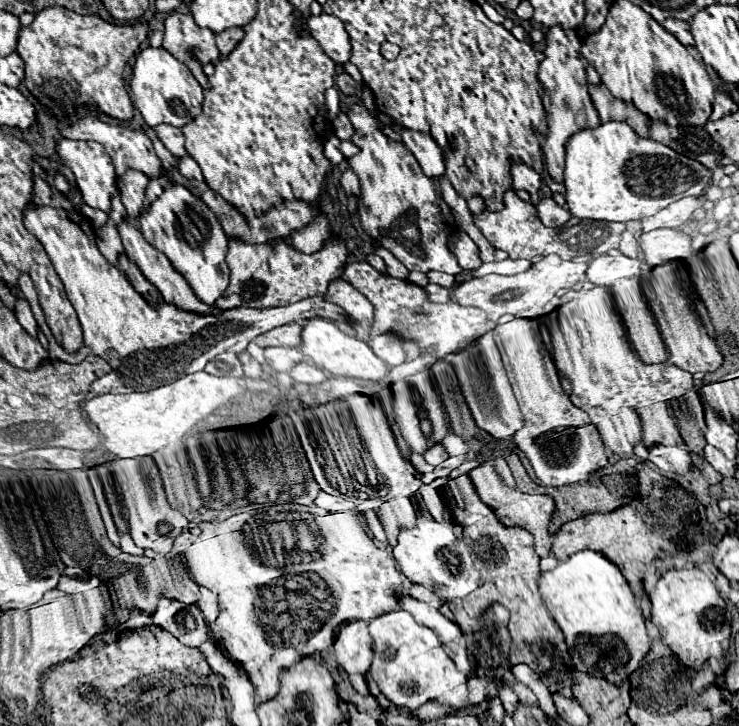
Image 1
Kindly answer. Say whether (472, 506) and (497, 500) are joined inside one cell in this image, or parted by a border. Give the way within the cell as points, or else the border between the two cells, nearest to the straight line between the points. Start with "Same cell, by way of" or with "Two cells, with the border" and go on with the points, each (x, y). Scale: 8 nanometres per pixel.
Two cells, with the border (471, 479), (481, 501), (493, 510), (502, 525), (506, 527), (523, 527), (523, 529), (526, 529), (533, 535), (534, 548), (540, 558)

